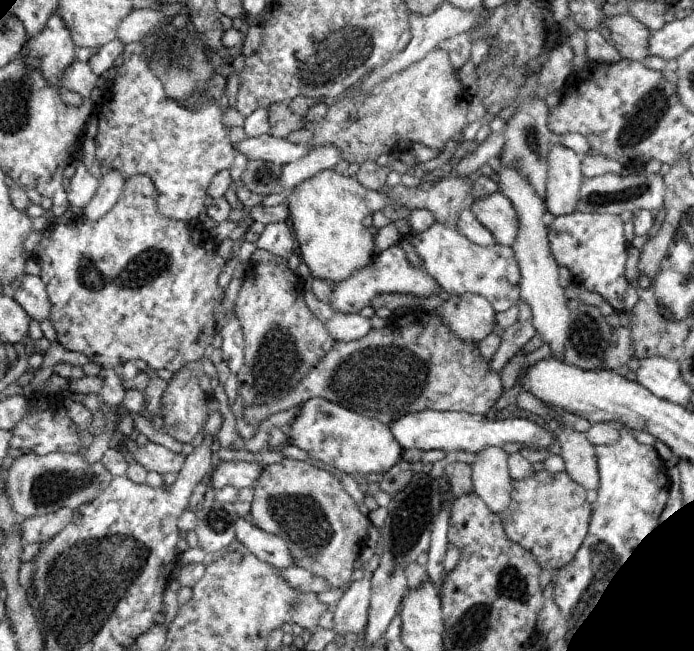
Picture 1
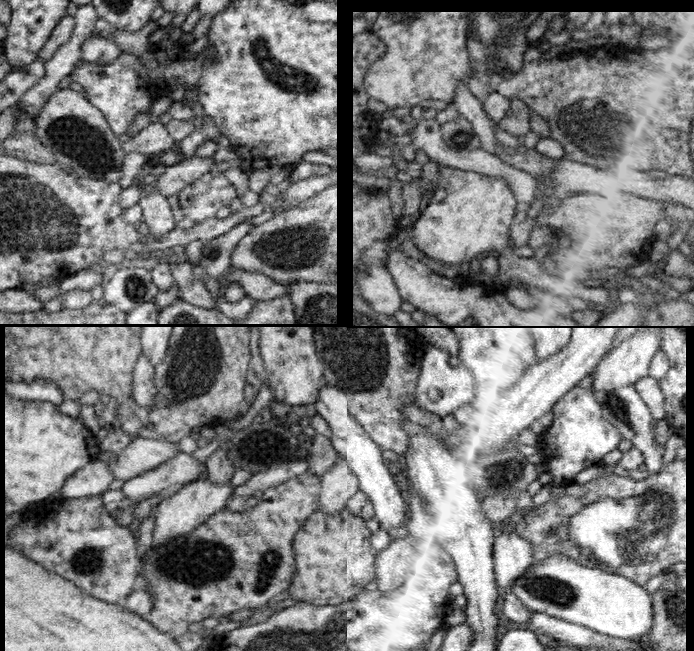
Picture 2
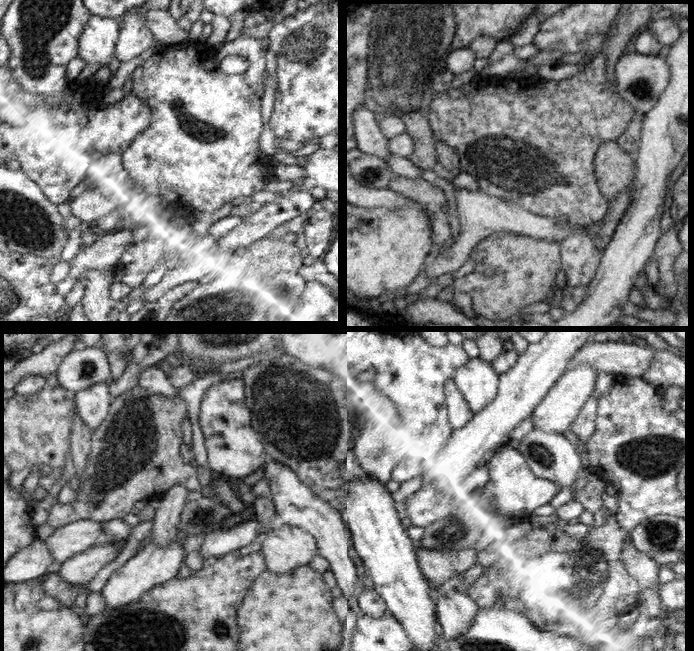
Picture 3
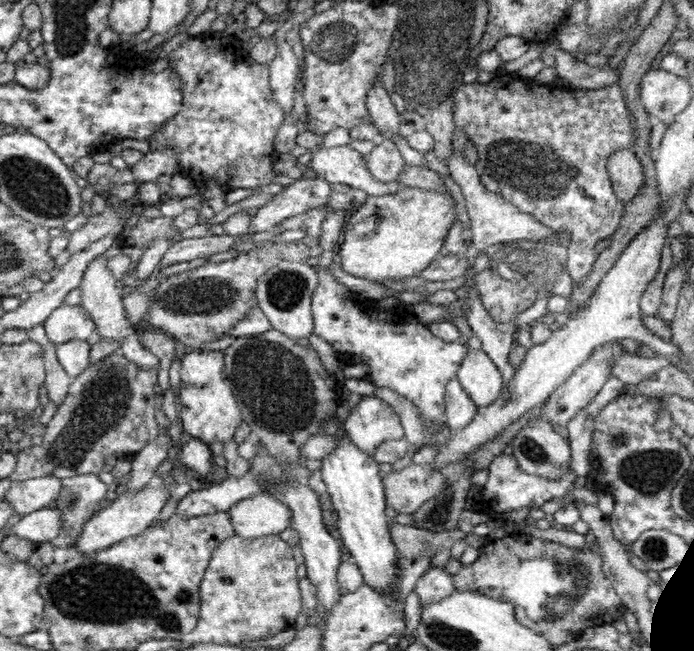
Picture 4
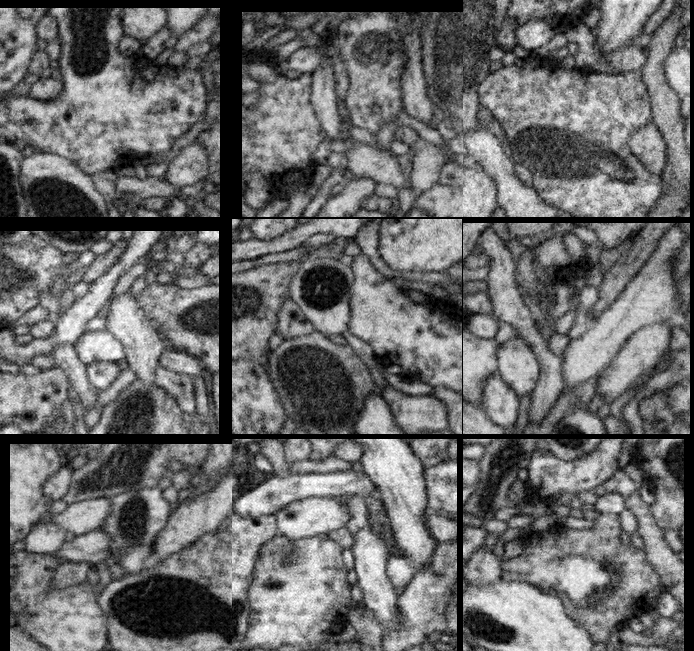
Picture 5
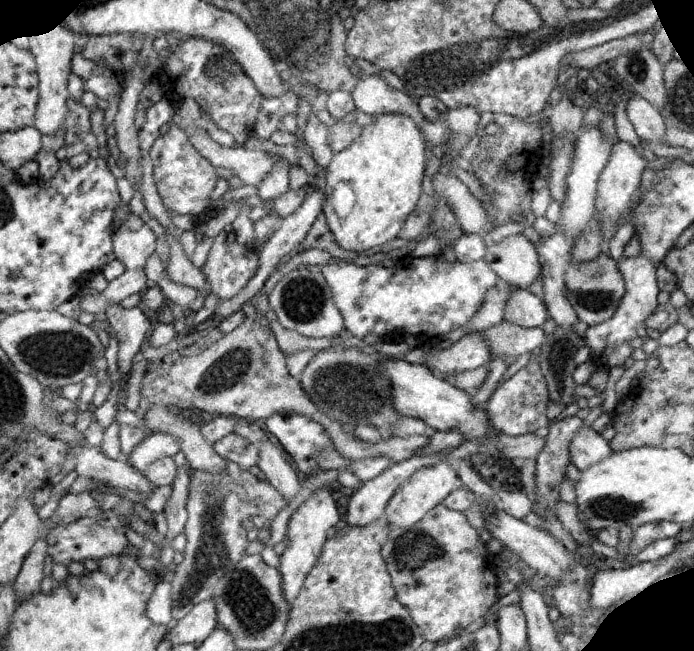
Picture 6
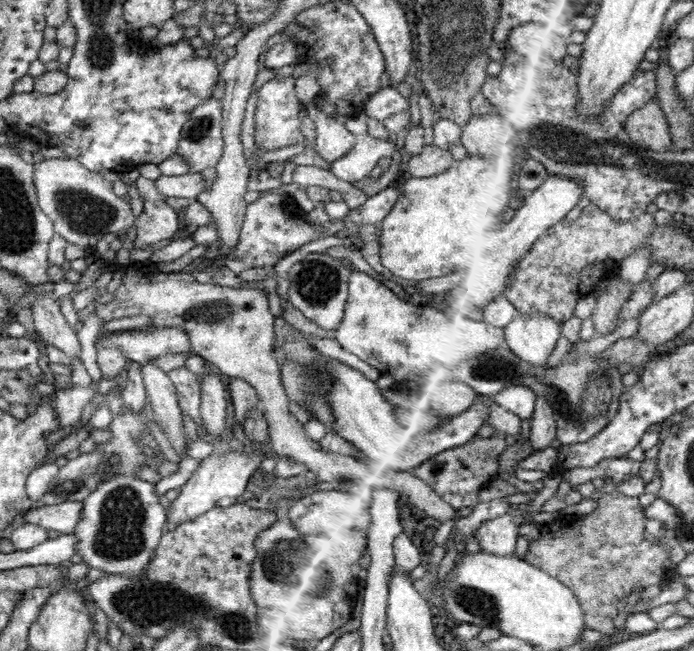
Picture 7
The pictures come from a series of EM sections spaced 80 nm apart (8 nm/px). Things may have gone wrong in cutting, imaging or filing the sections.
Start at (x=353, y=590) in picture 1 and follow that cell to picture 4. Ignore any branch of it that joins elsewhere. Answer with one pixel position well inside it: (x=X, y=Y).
(x=27, y=496)

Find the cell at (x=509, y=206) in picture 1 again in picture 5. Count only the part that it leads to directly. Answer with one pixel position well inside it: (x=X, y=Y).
(x=518, y=366)

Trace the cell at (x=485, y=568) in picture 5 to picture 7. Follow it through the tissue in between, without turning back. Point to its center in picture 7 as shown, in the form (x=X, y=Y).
(x=497, y=537)

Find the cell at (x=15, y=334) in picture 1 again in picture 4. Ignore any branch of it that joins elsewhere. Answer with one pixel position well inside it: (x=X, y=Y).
(x=130, y=13)

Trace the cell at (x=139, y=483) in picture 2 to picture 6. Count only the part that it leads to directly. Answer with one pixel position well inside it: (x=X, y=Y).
(x=220, y=645)

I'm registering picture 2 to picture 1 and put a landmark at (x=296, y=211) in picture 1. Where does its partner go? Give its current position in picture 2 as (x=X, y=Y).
(x=450, y=190)

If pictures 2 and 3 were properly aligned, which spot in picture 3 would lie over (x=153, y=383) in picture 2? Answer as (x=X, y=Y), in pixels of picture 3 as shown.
(x=94, y=460)

